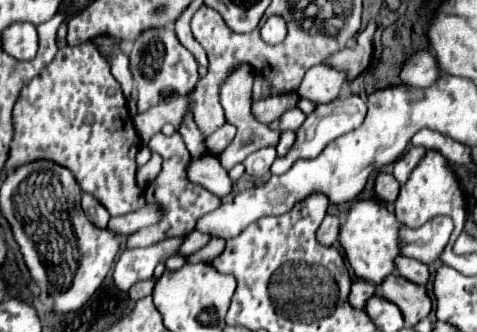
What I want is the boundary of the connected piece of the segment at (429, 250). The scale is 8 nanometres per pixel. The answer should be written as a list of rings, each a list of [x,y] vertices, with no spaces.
[[[450,217],[430,219],[428,223],[422,225],[422,235],[416,235],[416,231],[412,231],[408,227],[400,227],[398,229],[400,255],[414,257],[414,259],[430,265],[442,253],[444,245],[448,243],[450,233],[452,233]]]

